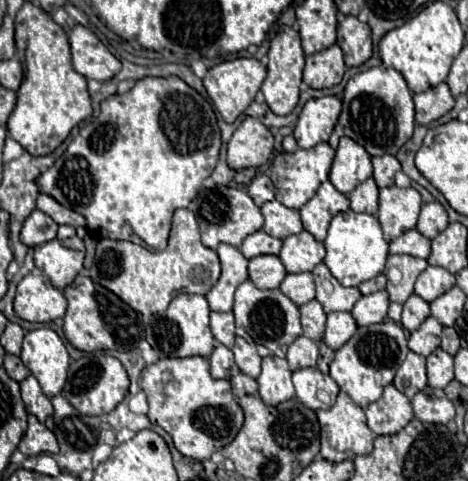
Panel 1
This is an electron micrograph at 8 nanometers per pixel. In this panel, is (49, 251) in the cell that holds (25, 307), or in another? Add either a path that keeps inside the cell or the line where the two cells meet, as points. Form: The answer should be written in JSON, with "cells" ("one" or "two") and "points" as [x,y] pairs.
{"cells":"two","points":[[35,270],[42,271],[42,274],[48,276],[50,282],[52,282],[52,284],[58,290],[63,291]]}

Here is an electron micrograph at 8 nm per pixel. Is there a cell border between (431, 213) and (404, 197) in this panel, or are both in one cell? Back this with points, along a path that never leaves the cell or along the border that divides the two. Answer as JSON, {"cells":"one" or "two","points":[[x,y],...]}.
{"cells":"two","points":[[415,229],[423,203]]}

